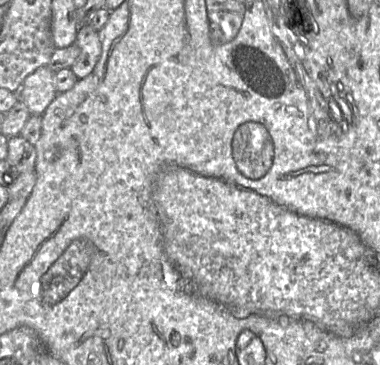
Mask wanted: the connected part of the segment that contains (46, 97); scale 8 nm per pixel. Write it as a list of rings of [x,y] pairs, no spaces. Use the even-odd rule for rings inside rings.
[[[47,65],[41,66],[25,78],[17,92],[19,101],[27,106],[31,116],[42,115],[57,96],[55,73]]]

